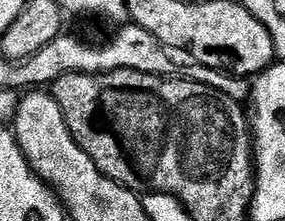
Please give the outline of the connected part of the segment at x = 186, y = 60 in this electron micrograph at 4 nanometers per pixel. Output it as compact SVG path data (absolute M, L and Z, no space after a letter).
M125 25L114 39L106 43L84 43L81 39L69 33L62 33L57 38L55 52L57 51L57 75L70 75L71 73L83 73L84 75L102 75L112 71L131 69L148 75L158 75L164 79L182 79L183 81L195 81L199 85L207 85L207 89L215 89L223 93L228 99L244 100L247 95L247 83L244 78L236 75L227 75L223 71L216 71L191 57L183 49L175 49L171 45L163 45L159 37L151 37L147 29L136 25Z

